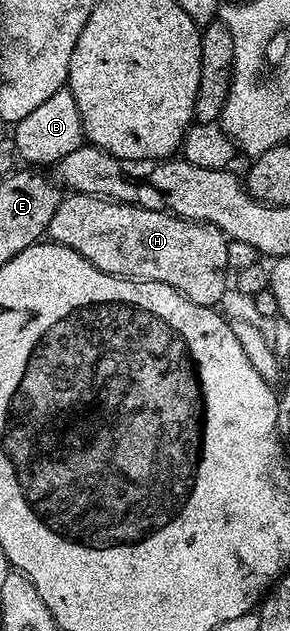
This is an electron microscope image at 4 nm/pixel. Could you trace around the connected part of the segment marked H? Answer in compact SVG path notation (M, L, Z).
M73 192L62 197L59 208L55 208L47 234L52 241L79 252L79 256L103 272L116 278L131 278L135 282L165 282L187 300L200 306L216 307L217 301L225 294L225 285L229 286L231 282L227 258L230 239L219 228L205 222L190 222L164 210L148 210L127 202L115 202L112 198L96 198Z

